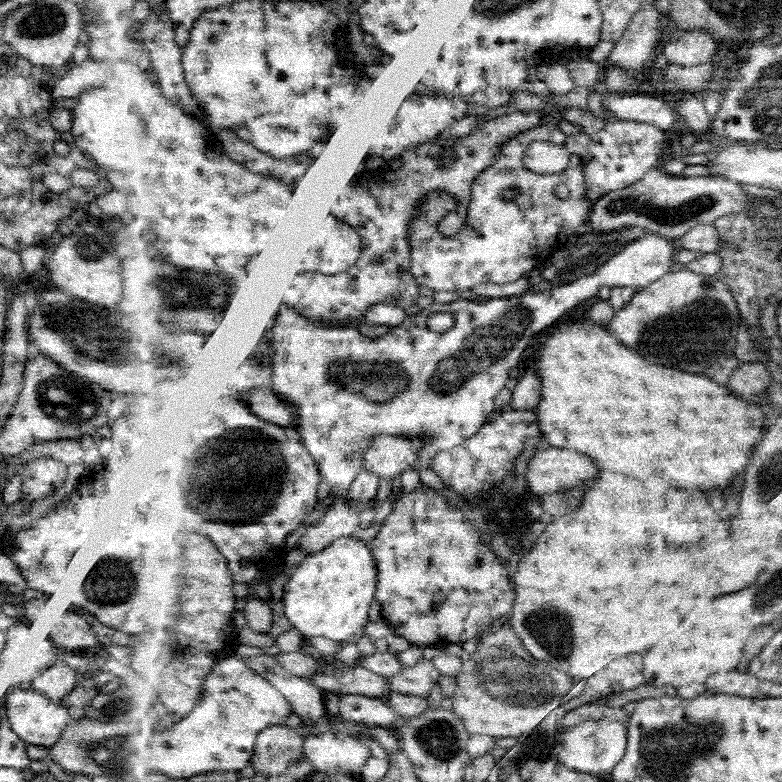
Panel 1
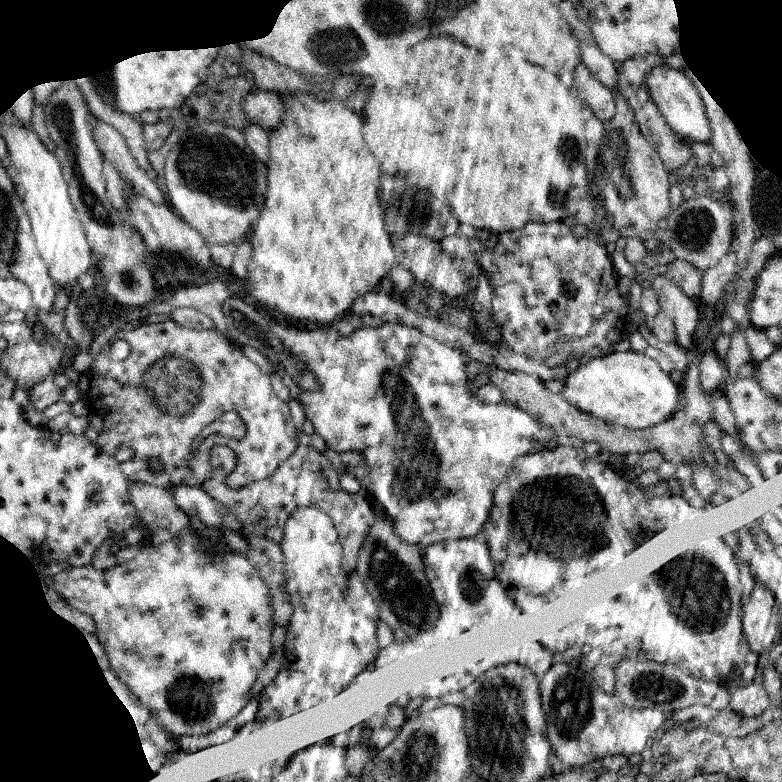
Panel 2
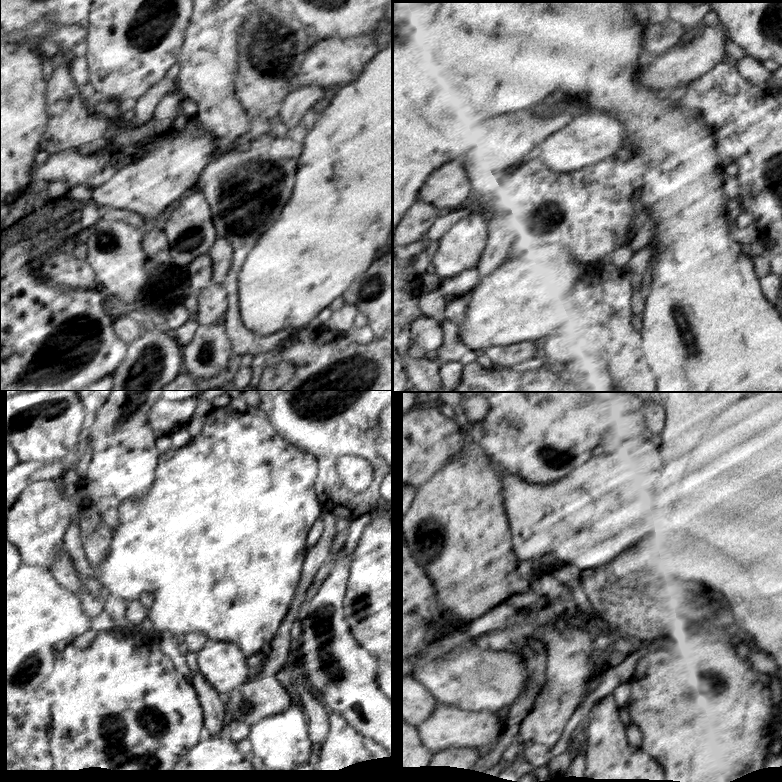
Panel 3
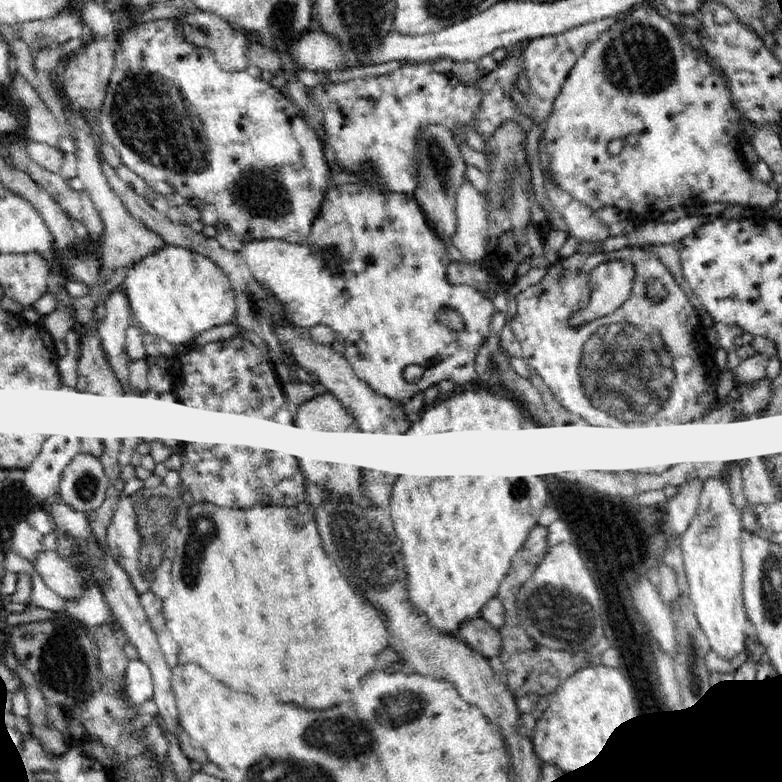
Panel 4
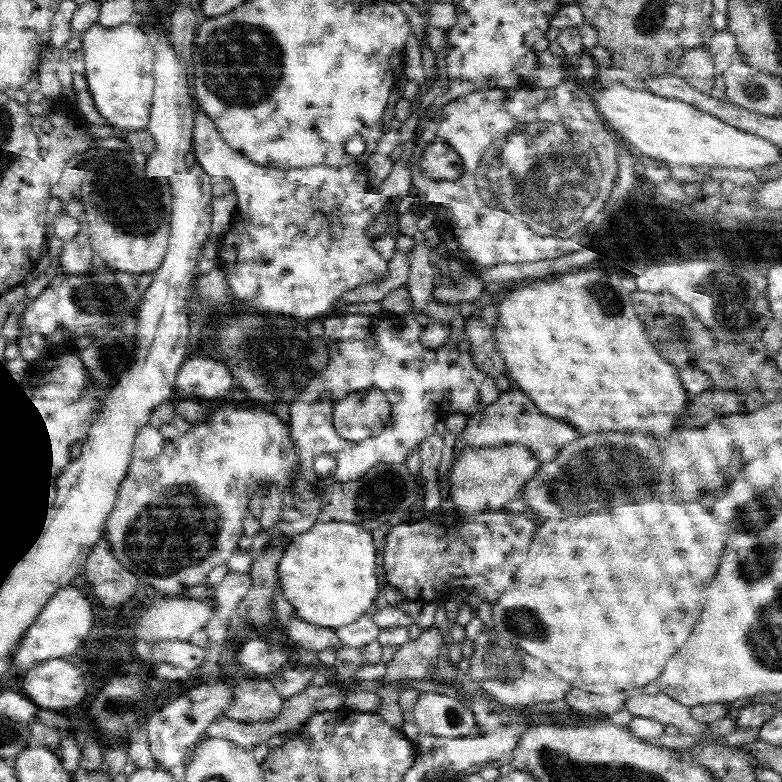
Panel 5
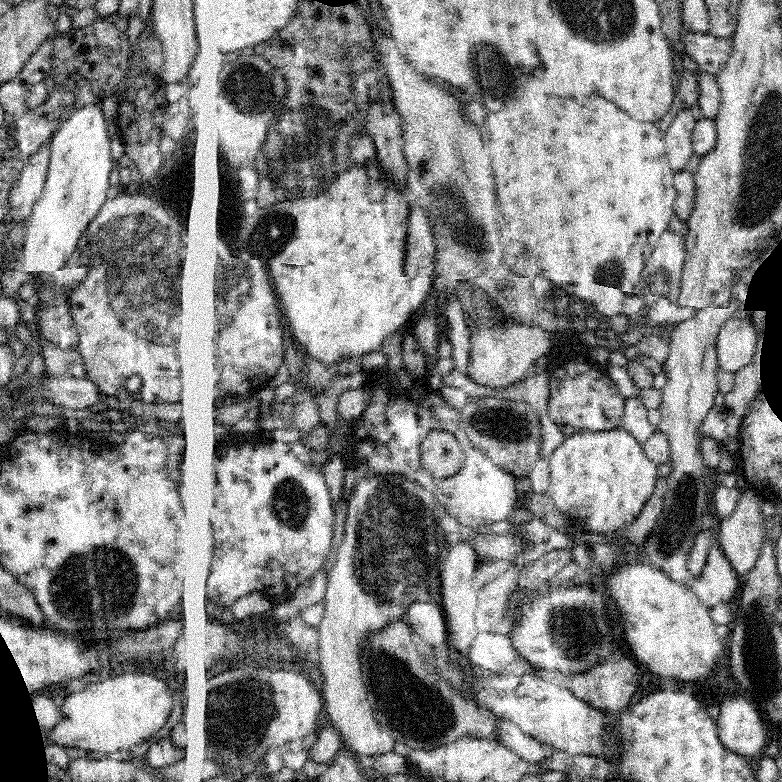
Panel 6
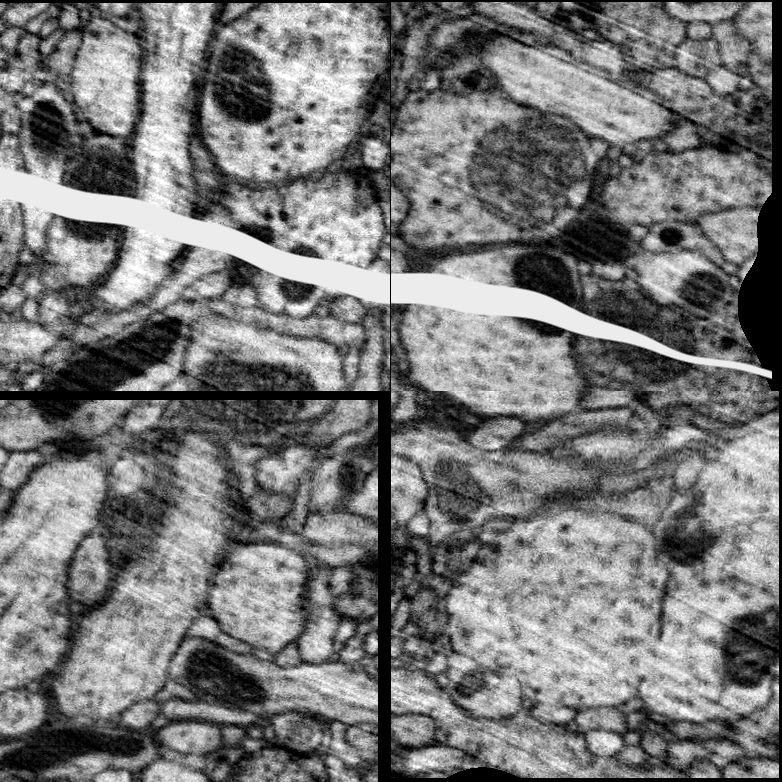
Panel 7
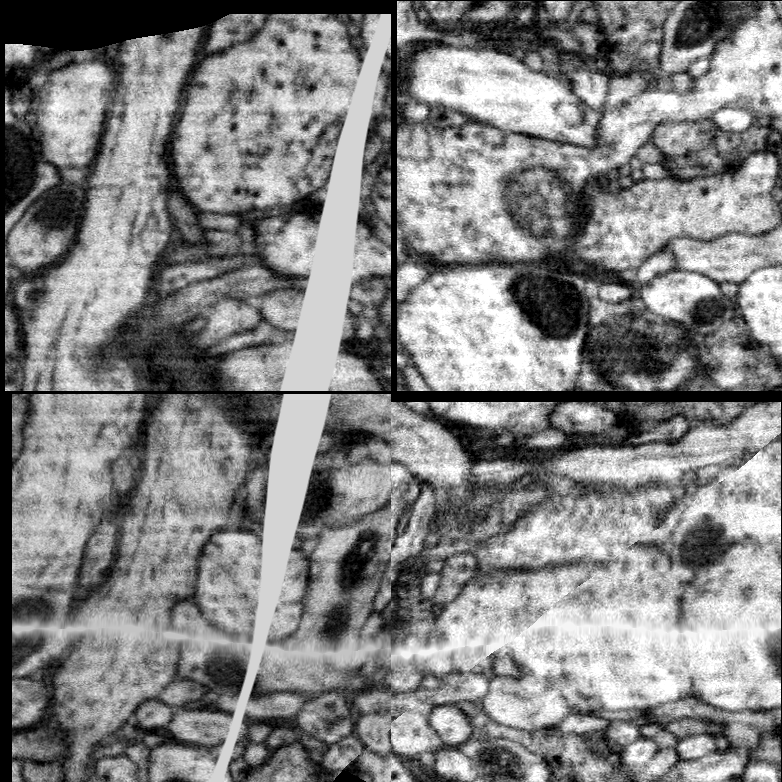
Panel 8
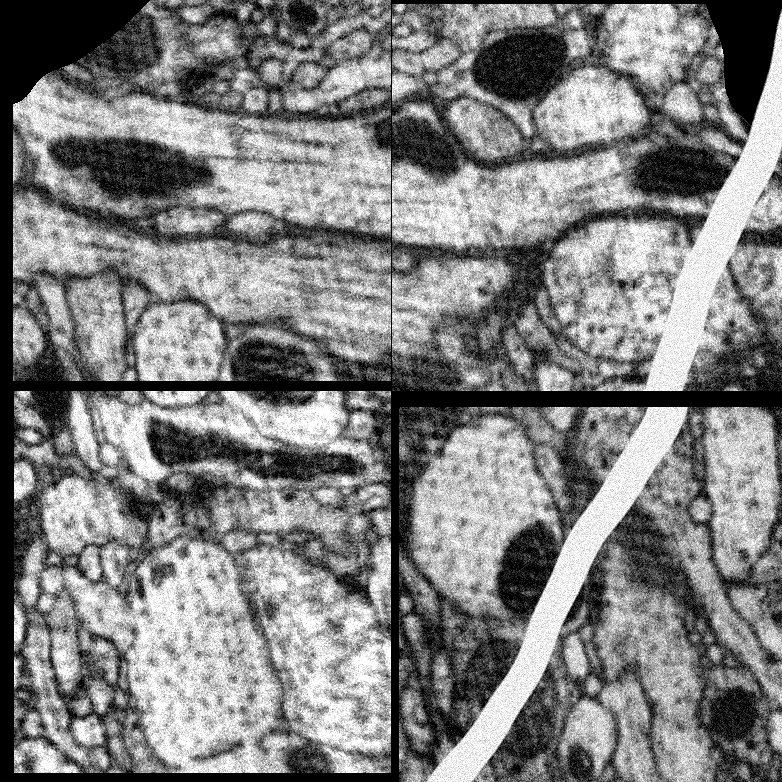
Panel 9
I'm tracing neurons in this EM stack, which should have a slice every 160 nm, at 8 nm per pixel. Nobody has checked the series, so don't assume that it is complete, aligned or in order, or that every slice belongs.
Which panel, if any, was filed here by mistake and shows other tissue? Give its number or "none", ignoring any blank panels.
3

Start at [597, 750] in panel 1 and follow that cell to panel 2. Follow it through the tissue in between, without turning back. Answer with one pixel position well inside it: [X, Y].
[675, 94]

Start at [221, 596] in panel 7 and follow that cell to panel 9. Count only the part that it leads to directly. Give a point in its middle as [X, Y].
[179, 349]

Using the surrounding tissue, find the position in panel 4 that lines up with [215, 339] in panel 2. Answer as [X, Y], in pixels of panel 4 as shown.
[577, 409]

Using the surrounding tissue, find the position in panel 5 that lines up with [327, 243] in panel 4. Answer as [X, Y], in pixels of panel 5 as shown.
[334, 416]

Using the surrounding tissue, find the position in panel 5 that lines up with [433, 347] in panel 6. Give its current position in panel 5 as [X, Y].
[470, 411]

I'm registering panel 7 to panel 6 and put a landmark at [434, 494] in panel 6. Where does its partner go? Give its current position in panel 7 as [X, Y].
[278, 433]

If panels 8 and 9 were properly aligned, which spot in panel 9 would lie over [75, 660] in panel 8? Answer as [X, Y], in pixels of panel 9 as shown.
[56, 209]

